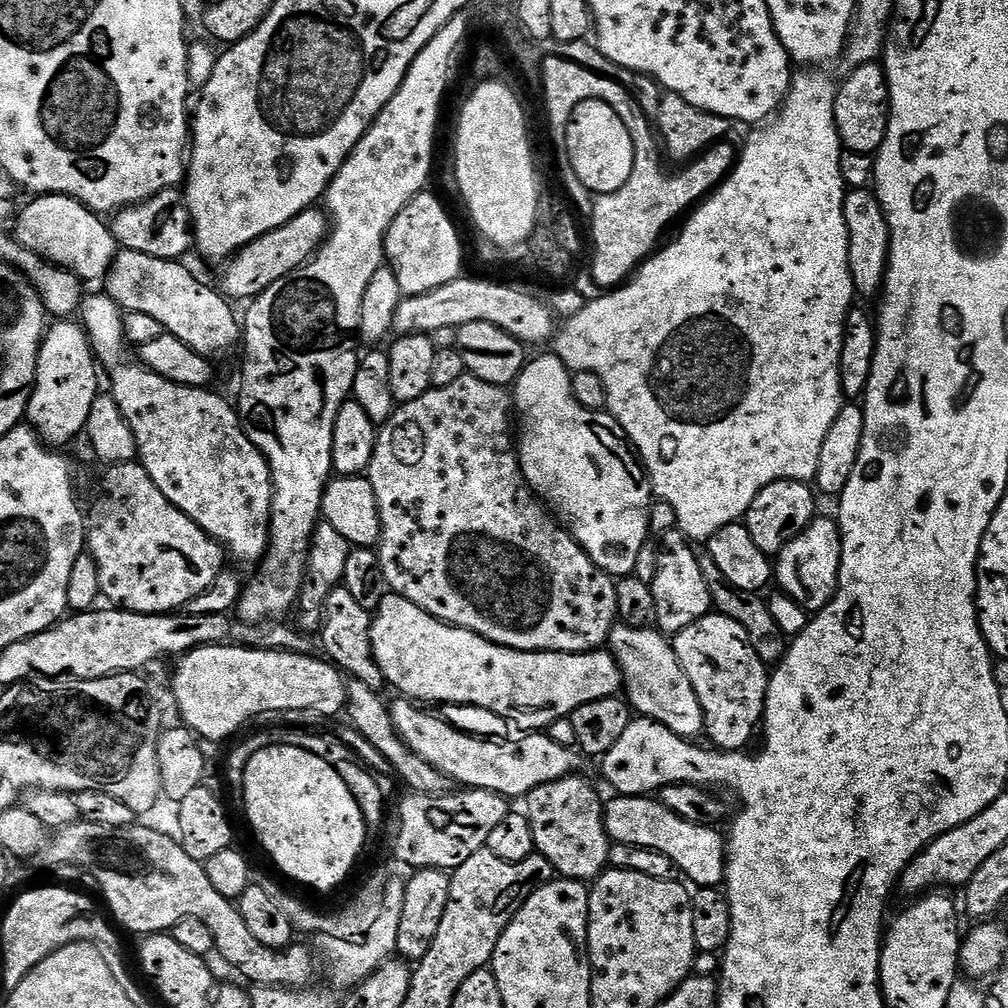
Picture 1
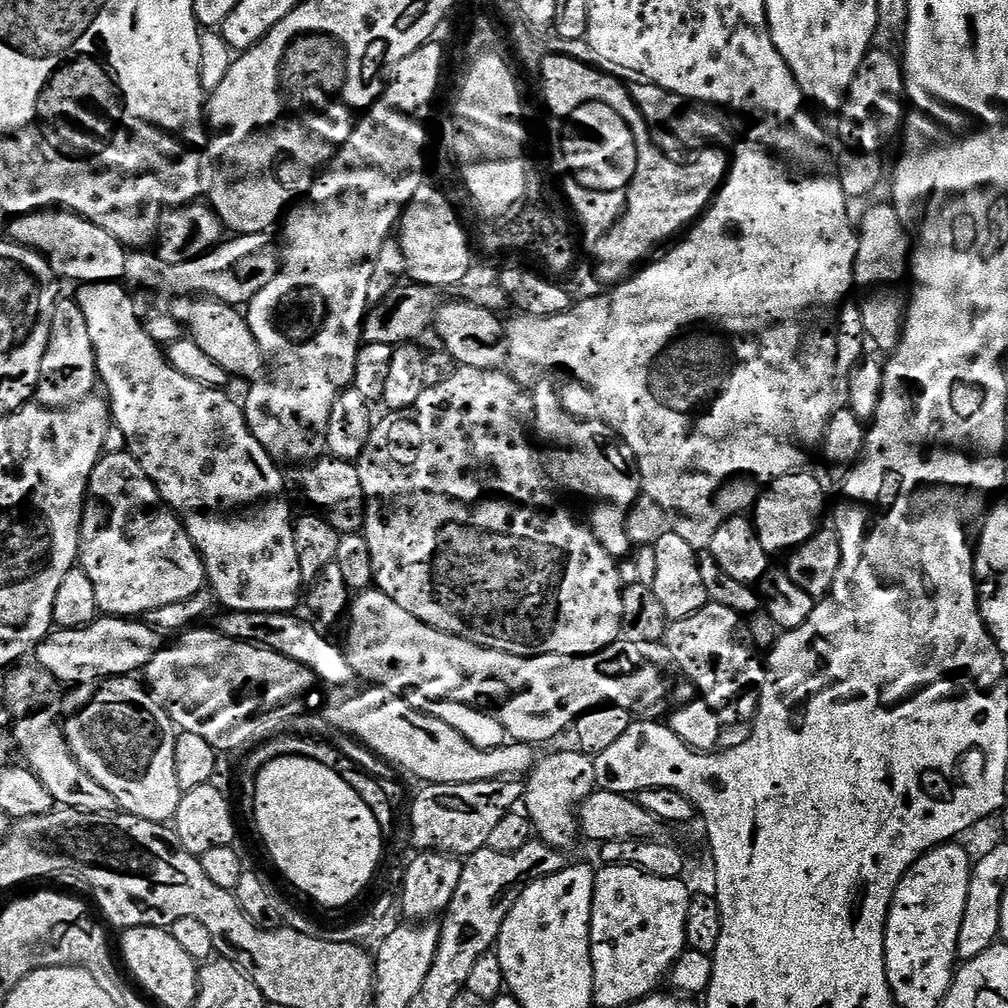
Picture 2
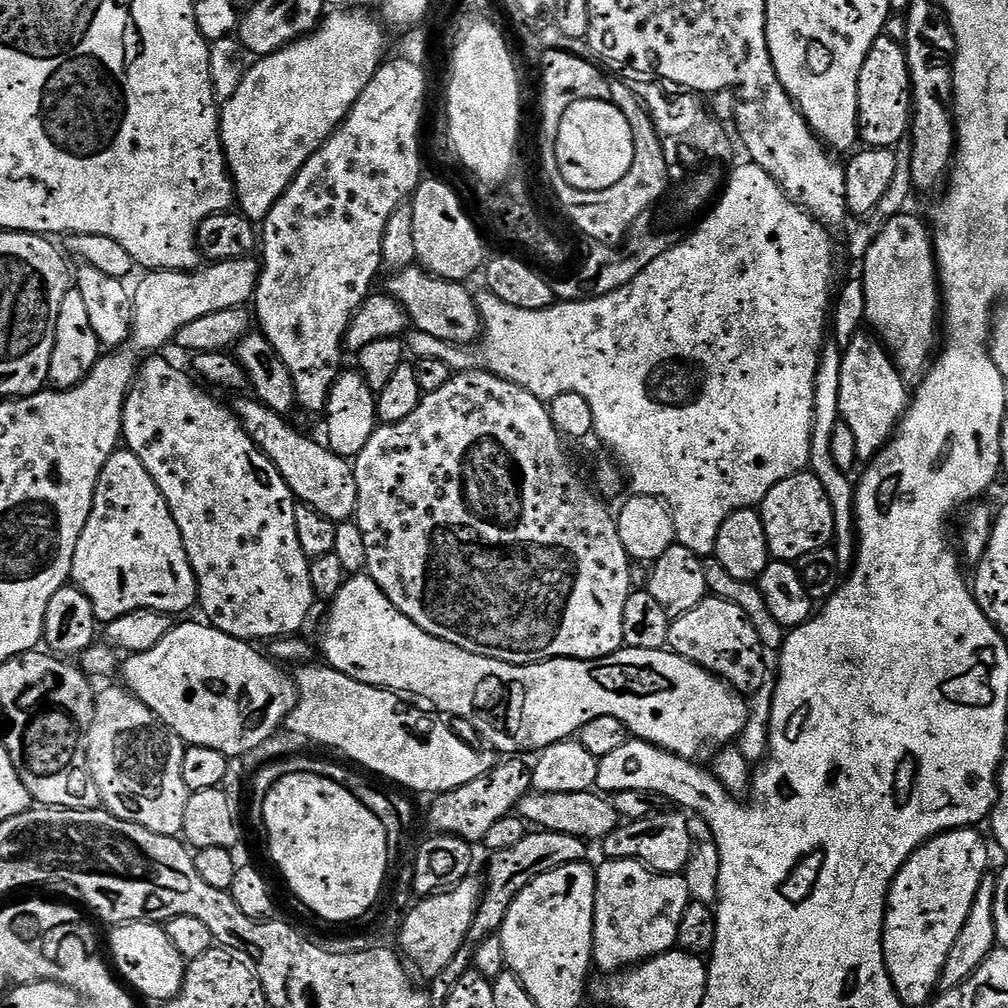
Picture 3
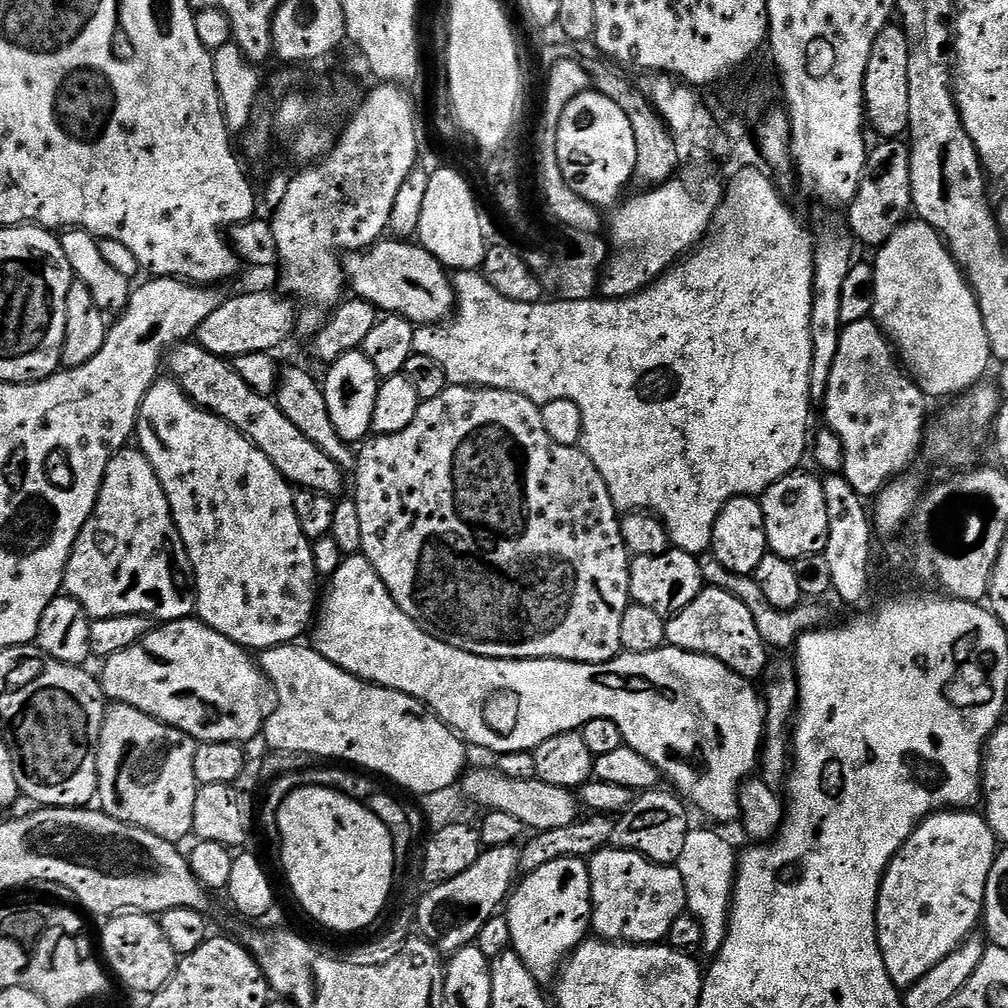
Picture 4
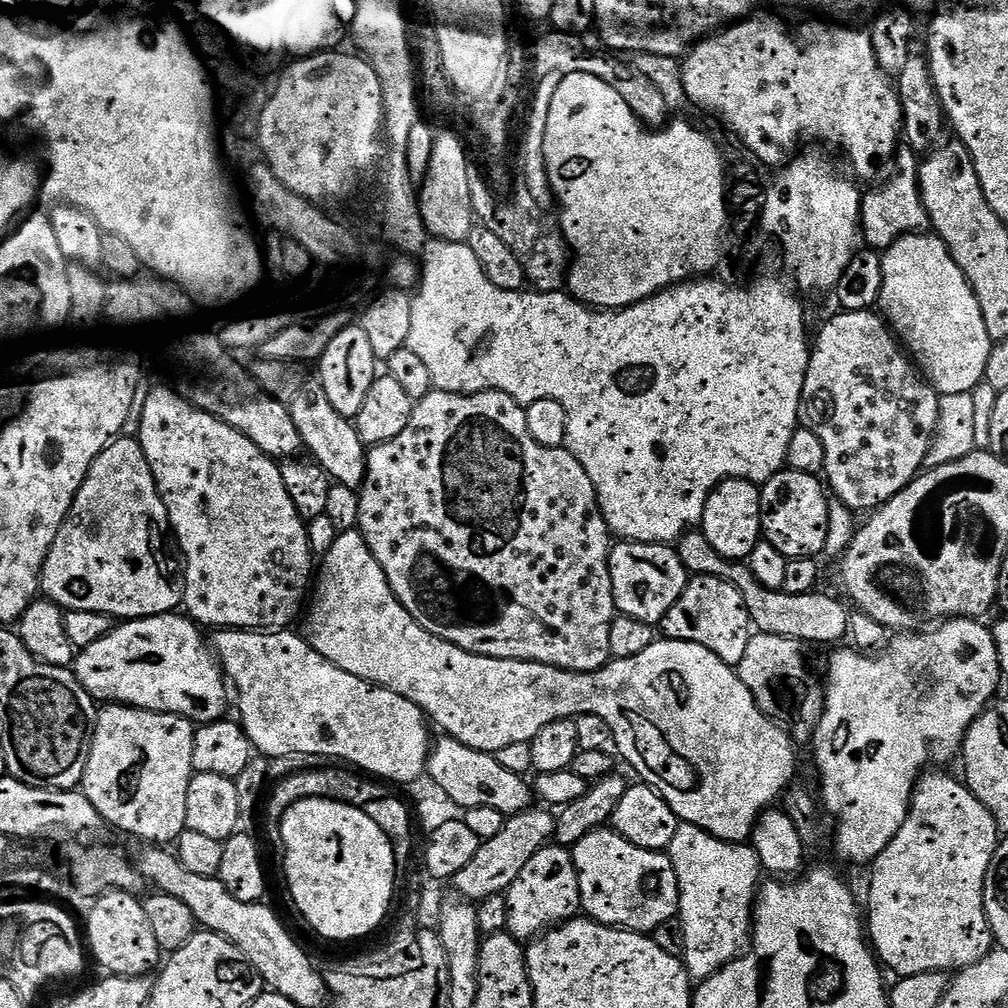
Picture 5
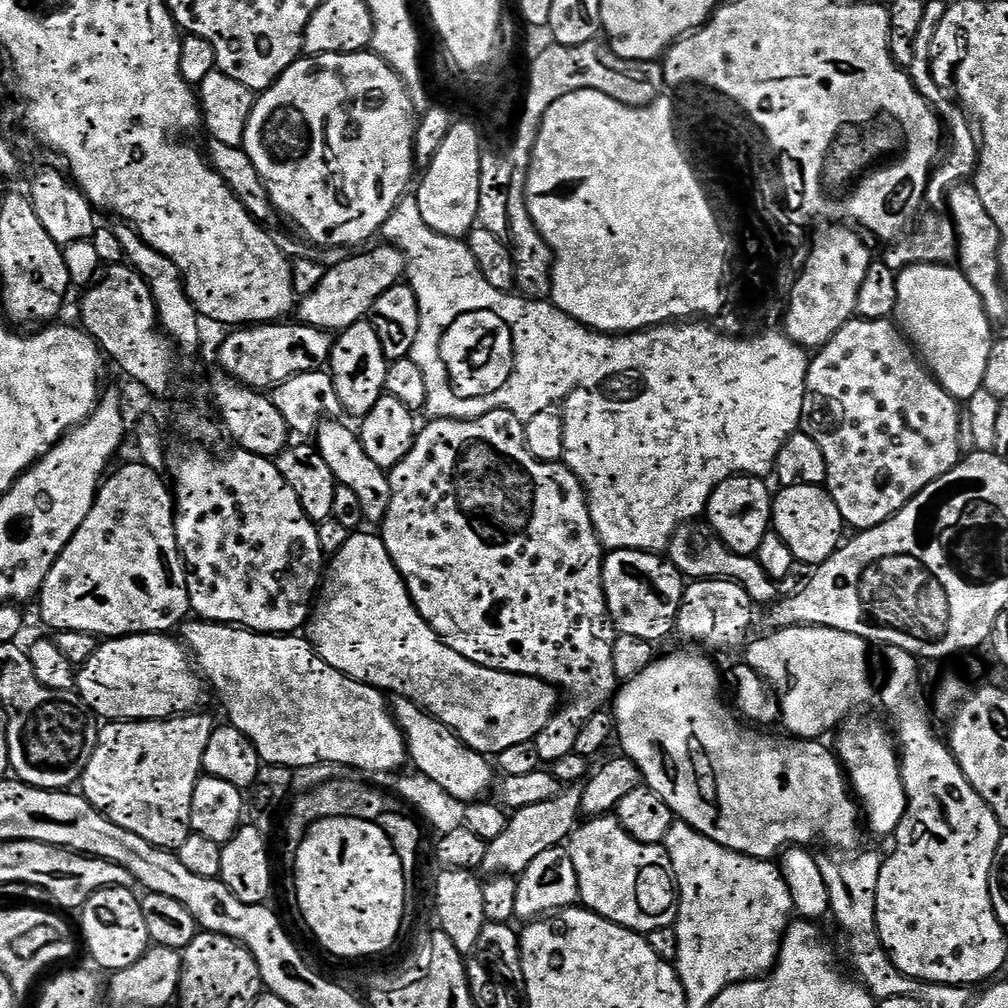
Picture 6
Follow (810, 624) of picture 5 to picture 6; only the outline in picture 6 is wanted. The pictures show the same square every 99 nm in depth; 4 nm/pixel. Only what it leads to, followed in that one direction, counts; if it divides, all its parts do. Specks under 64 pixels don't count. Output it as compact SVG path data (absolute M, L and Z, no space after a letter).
M703 519L687 520L674 530L666 549L667 559L689 581L694 580L733 580L738 582L750 594L753 605L771 605L777 599L777 581L772 580L770 574L759 564L756 556L744 556L741 552L723 544L712 525Z

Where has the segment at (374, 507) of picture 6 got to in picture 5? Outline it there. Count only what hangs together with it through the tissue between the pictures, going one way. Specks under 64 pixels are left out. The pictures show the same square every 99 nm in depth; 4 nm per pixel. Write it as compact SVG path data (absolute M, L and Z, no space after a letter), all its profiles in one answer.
M323 394L310 397L301 408L293 407L291 413L300 432L301 445L312 451L311 459L319 464L336 484L363 489L368 479L368 454L362 438L356 433L355 423L338 414L338 410L330 406L330 398Z

